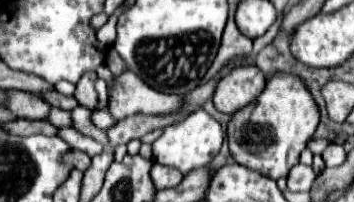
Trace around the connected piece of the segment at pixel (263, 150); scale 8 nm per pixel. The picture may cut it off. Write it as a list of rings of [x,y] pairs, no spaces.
[[[276,73],[268,79],[264,93],[252,105],[232,115],[232,121],[228,123],[230,153],[236,163],[278,181],[280,177],[288,175],[292,165],[298,163],[298,157],[312,139],[318,121],[318,105],[314,103],[302,79],[296,75]]]

